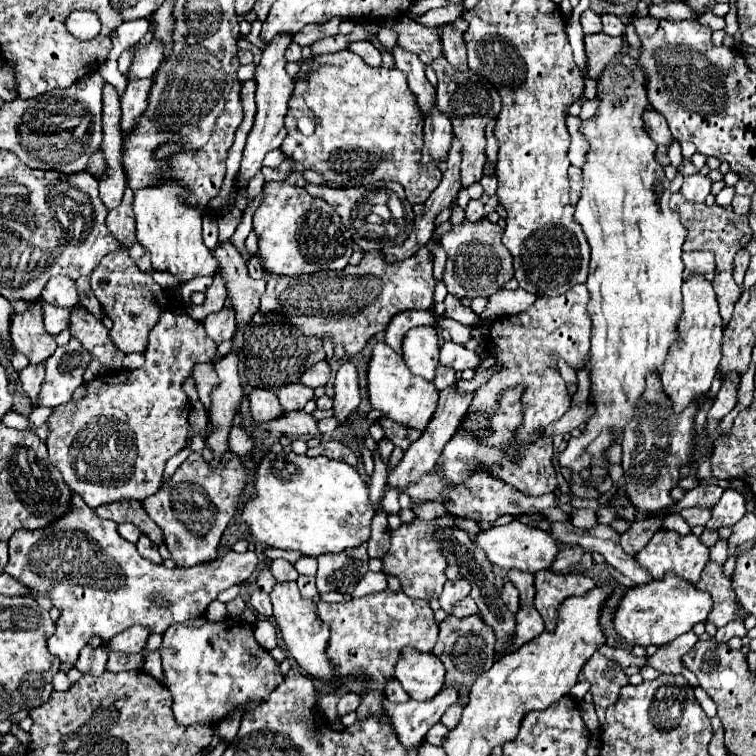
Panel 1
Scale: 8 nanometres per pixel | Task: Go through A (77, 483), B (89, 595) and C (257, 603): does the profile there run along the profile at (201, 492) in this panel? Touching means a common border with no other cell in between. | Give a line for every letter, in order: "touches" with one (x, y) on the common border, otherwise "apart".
A: touches (152, 493)
B: touches (197, 564)
C: apart

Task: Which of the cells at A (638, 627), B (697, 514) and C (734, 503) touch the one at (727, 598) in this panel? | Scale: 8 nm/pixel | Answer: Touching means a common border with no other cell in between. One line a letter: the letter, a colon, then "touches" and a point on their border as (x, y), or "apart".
A: touches (710, 596)
B: apart
C: apart

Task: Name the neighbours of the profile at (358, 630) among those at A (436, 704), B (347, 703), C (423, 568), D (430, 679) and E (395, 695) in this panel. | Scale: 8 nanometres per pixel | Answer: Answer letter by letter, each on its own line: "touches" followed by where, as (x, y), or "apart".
A: touches (383, 705)
B: touches (359, 697)
C: touches (414, 598)
D: touches (402, 649)
E: touches (385, 685)

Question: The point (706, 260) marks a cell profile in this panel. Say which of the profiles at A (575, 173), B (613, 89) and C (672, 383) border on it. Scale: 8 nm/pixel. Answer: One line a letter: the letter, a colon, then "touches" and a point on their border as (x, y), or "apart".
A: apart
B: touches (683, 265)
C: touches (701, 275)

